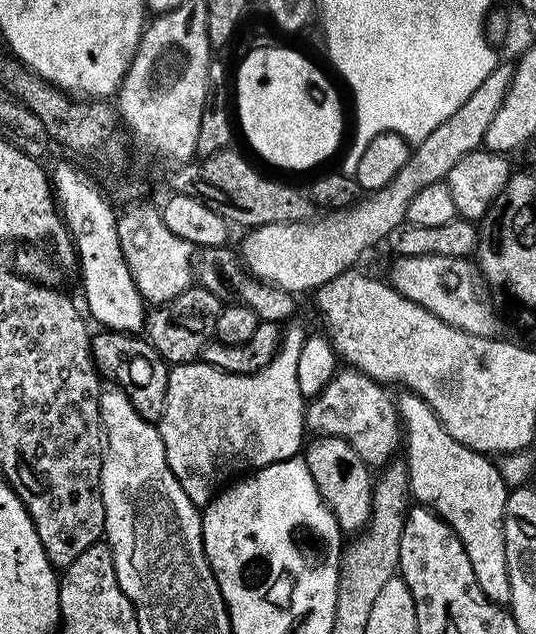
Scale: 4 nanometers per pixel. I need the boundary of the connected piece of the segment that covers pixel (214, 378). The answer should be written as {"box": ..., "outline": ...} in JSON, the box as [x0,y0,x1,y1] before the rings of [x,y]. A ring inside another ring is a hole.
{"box":[157,327,305,507],"outline":[[[291,327],[288,331],[286,328],[281,335],[281,346],[279,350],[275,352],[275,356],[269,361],[269,365],[265,365],[261,370],[253,372],[252,375],[230,375],[221,369],[213,369],[213,365],[202,361],[177,363],[168,370],[165,409],[161,413],[157,426],[159,435],[162,437],[162,444],[165,445],[166,463],[169,465],[173,475],[177,477],[178,483],[185,490],[185,495],[189,497],[197,507],[210,503],[216,488],[226,484],[232,477],[239,477],[244,473],[257,471],[259,468],[267,467],[277,461],[294,459],[300,454],[301,448],[305,443],[305,438],[303,439],[303,435],[305,436],[305,397],[301,393],[301,385],[297,385],[297,357],[301,357],[304,338],[305,331],[302,331],[301,328]]]}

